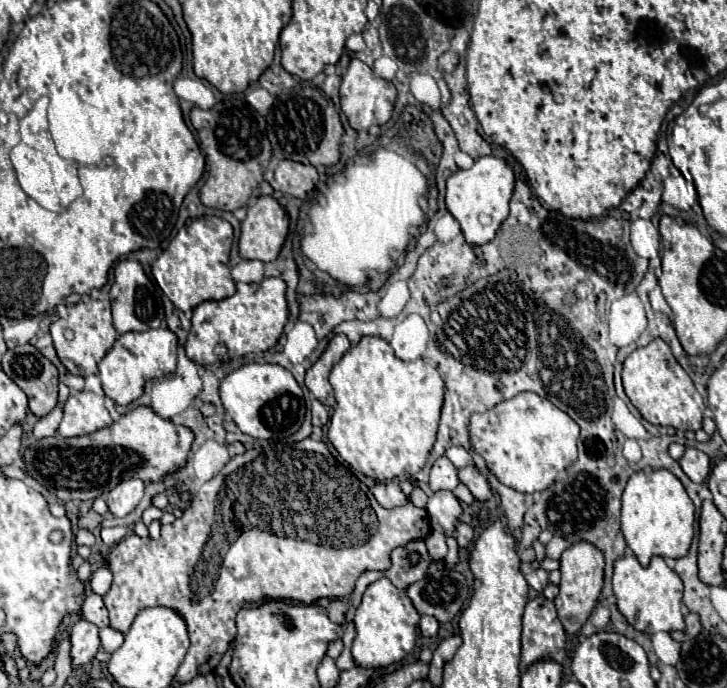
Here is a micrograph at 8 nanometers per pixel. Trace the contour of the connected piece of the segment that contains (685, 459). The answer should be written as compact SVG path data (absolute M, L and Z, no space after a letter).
M686 447L686 453L678 463L694 483L704 483L710 473L710 457L694 447Z

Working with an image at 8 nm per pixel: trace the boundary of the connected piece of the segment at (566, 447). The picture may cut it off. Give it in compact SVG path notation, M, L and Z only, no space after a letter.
M518 393L484 413L470 417L470 447L484 461L484 469L494 473L502 485L520 493L542 493L556 475L576 461L580 427L568 413L536 393Z

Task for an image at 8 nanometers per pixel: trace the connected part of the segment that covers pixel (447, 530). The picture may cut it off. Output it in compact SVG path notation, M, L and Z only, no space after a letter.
M436 491L428 499L428 517L430 525L436 531L442 531L446 537L452 537L456 531L456 525L462 519L462 507L454 493L450 491Z

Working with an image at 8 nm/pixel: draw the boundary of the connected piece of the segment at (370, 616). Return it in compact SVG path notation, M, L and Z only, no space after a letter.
M386 577L372 583L364 591L362 603L356 609L356 617L354 617L356 637L352 645L352 657L356 665L364 669L380 669L392 665L394 661L406 659L416 645L418 621L420 621L420 613L414 609L406 591L396 589Z

